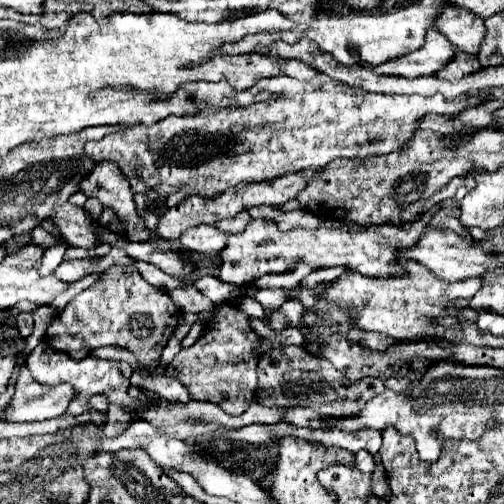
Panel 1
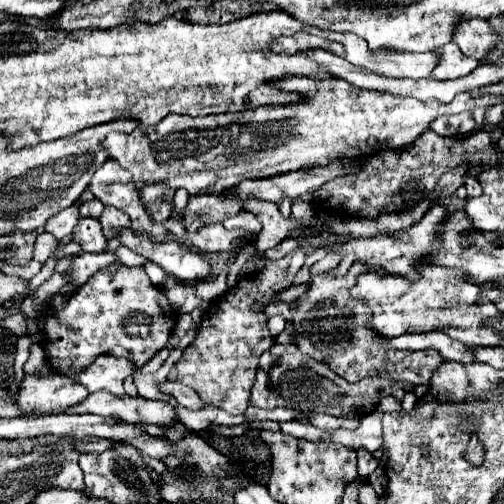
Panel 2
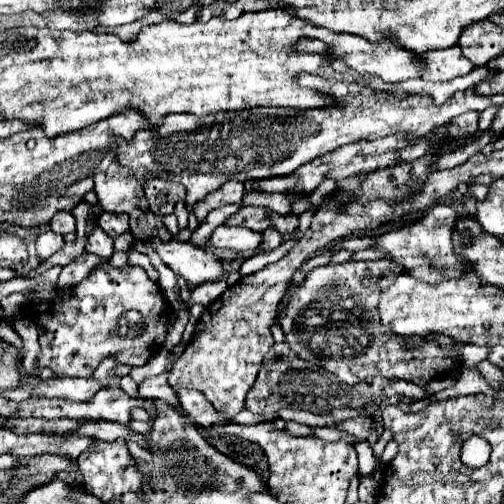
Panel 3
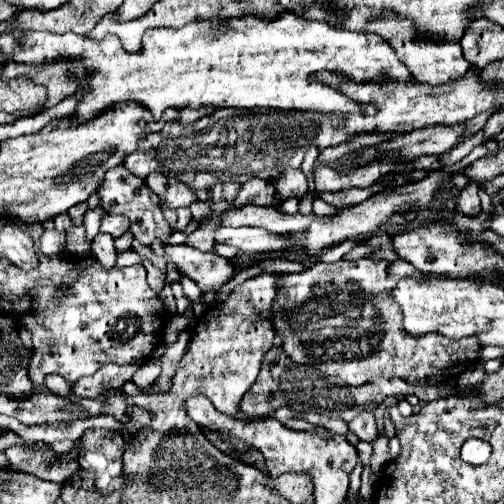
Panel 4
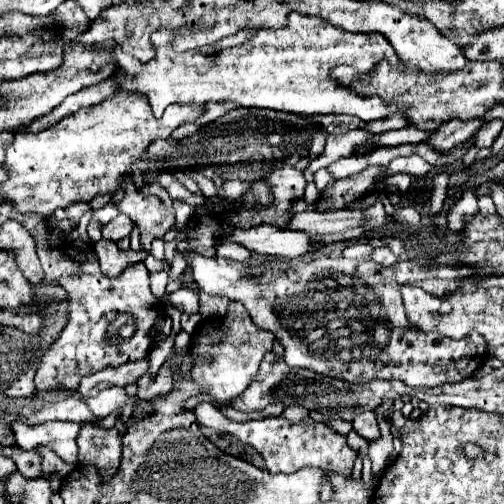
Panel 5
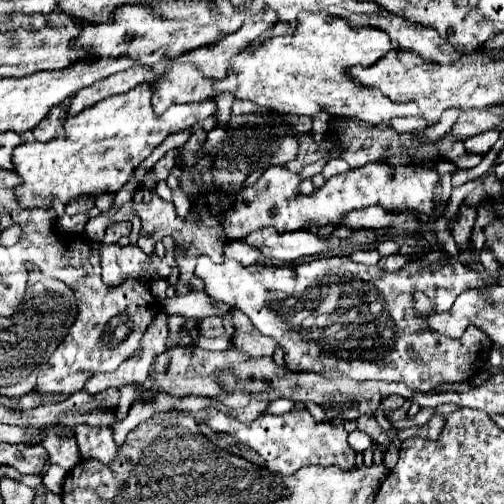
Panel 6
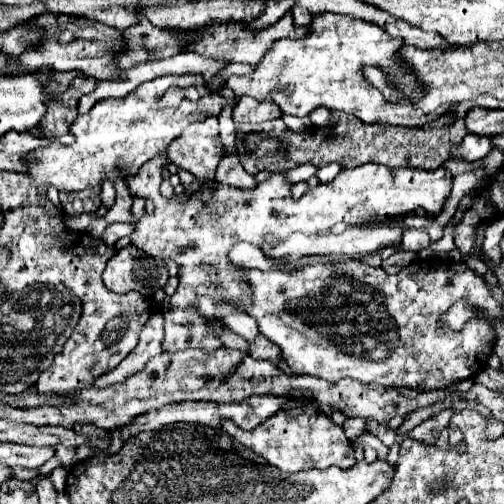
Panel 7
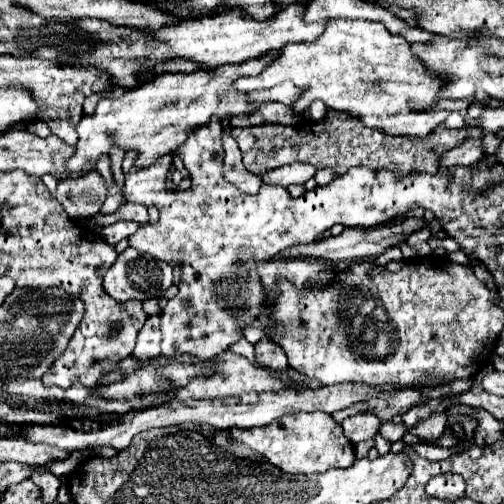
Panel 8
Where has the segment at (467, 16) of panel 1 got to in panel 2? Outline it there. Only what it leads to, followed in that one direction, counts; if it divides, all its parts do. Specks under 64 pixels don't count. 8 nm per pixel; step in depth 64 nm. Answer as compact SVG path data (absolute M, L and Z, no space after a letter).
M480 18L472 20L460 20L454 26L452 42L458 44L458 48L476 60L484 60L488 54L488 48L496 46L498 36L492 32L490 24Z

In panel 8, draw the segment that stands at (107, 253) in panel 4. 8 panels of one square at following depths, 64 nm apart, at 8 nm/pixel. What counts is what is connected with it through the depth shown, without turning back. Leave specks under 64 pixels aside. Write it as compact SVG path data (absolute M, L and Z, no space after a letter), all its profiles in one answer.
M126 248L118 258L116 262L108 268L108 272L104 274L104 290L124 302L124 300L130 300L130 298L138 298L138 300L148 300L148 298L160 298L164 294L164 290L172 284L172 266L152 258L150 254L144 254L144 252L138 252L136 248Z

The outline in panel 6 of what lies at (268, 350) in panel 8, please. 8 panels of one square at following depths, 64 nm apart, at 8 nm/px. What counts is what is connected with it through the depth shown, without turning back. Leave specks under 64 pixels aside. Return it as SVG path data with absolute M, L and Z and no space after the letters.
M252 330L250 334L234 332L234 336L232 336L232 346L230 346L230 348L238 350L238 352L244 352L244 354L248 354L248 356L263 357L272 356L276 346L278 346L276 340L270 340L268 336Z

